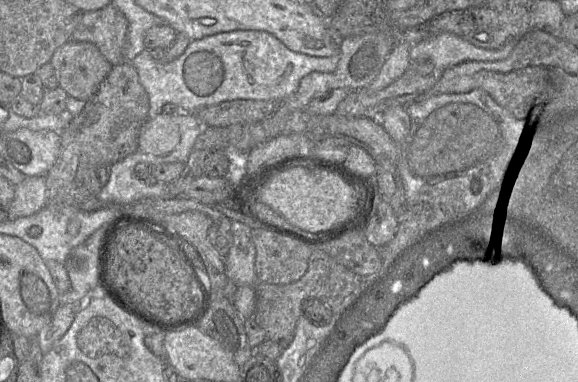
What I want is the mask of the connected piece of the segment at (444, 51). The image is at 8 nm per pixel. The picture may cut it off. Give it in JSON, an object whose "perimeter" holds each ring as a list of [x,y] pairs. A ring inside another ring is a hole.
{"perimeter":[[[442,33],[415,44],[410,49],[411,61],[429,59],[437,70],[446,70],[467,61],[493,62],[506,59],[517,41],[497,49],[477,47],[452,33]]]}

